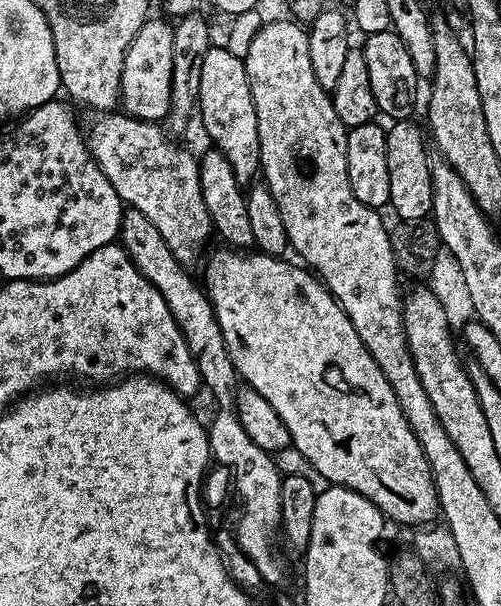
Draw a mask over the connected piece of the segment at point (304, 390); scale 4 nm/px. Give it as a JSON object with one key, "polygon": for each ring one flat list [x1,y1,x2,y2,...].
{"polygon":[[242,249,222,250,226,251,212,252,210,260,206,263,204,290,216,313,220,333,224,333,224,345,228,349,228,357,232,357,232,365,237,378,245,386,256,389,256,393,260,393,260,397,264,397,264,401,268,401,268,405,272,405,272,409,276,409,276,413,280,413,280,421,284,421,284,425,288,429,292,446,299,450,312,463,313,468,328,479,331,485,347,487,362,494,372,505,376,505,376,509,382,511,391,524,392,522,407,523,407,528,413,529,420,522,434,521,440,508,430,466,424,457,424,449,420,445,416,433,412,433,412,429,400,409,400,401,396,397,396,393,392,393,392,385,388,385,384,373,380,373,372,353,368,353,364,341,360,341,356,329,352,329,352,321,348,321,344,309,334,300,334,296,326,288,325,283,305,266,299,265,297,262,294,262,295,264,285,263,287,260,277,255,247,253]]}

